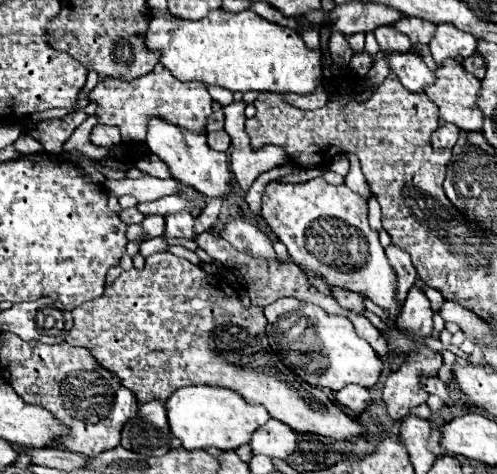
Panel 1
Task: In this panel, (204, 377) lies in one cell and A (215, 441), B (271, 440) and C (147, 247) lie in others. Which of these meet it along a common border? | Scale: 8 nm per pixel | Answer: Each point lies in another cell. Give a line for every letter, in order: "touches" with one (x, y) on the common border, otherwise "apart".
A: touches (223, 387)
B: touches (284, 423)
C: touches (155, 253)

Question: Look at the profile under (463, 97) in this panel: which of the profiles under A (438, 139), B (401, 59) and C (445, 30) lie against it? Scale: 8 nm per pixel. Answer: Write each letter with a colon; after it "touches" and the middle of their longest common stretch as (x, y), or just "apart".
A: touches (451, 123)
B: touches (431, 82)
C: touches (446, 59)

